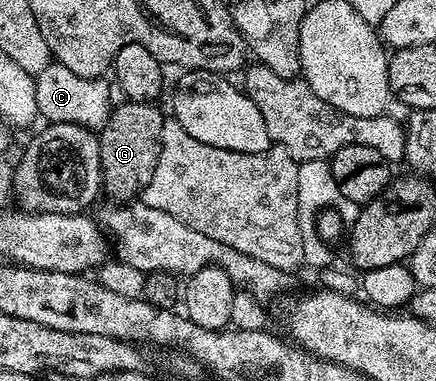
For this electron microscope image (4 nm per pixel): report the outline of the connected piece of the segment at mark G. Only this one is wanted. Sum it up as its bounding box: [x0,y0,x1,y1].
[99,101,166,204]

